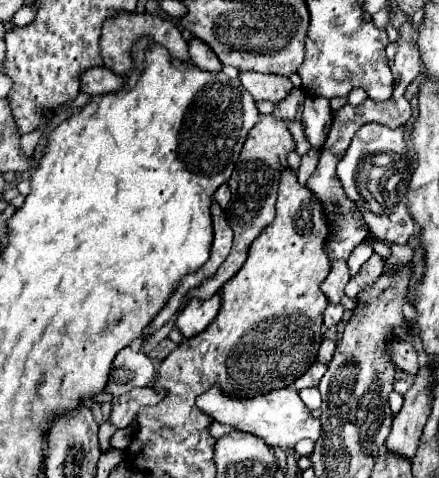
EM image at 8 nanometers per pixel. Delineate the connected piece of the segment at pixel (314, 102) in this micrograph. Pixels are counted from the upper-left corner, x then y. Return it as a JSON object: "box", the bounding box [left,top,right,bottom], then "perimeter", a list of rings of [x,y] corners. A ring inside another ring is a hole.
{"box":[302,98,332,148],"perimeter":[[[306,98],[302,124],[306,128],[308,142],[314,148],[322,148],[322,144],[330,132],[330,124],[332,124],[330,102],[324,98]]]}

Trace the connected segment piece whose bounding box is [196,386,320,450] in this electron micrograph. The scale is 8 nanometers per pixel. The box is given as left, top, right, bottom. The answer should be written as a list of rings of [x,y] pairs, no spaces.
[[[214,386],[206,390],[204,394],[200,394],[200,398],[196,399],[196,405],[212,420],[220,424],[228,424],[236,430],[254,434],[266,440],[266,444],[272,448],[284,450],[288,446],[296,446],[296,442],[302,438],[310,438],[316,442],[320,437],[320,420],[312,418],[312,412],[300,400],[298,392],[292,388],[280,388],[280,390],[272,390],[252,398],[232,398],[224,394],[218,386]]]

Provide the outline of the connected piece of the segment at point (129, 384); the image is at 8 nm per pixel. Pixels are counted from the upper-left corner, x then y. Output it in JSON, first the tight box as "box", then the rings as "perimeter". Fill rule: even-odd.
{"box":[104,348,154,396],"perimeter":[[[124,348],[118,352],[118,356],[112,362],[112,370],[104,392],[112,396],[120,396],[124,392],[130,392],[136,386],[138,388],[150,386],[152,382],[154,382],[152,360],[140,350]]]}

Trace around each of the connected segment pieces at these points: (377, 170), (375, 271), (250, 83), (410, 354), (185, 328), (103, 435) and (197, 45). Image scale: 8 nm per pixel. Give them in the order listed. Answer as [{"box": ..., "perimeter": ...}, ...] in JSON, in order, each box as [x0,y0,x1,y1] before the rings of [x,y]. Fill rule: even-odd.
[{"box":[338,122,414,244],"perimeter":[[[378,122],[364,124],[352,138],[350,148],[338,164],[338,176],[346,194],[358,204],[362,218],[376,240],[406,244],[414,234],[414,222],[406,208],[406,188],[410,182],[410,158],[404,144],[404,126],[388,128]]]},{"box":[346,254,384,298],"perimeter":[[[372,254],[360,268],[360,272],[356,276],[350,278],[348,286],[346,286],[346,296],[356,298],[356,294],[360,292],[360,288],[372,284],[376,280],[376,276],[380,276],[380,272],[384,270],[384,260],[378,254]]]},{"box":[240,72,292,102],"perimeter":[[[240,72],[240,82],[252,94],[254,100],[280,102],[292,90],[292,82],[286,76],[278,76],[278,74]]]},{"box":[390,332,420,374],"perimeter":[[[398,332],[398,334],[400,334],[400,340],[394,340],[392,342],[392,350],[390,350],[392,352],[392,360],[406,374],[416,374],[418,372],[418,366],[420,366],[418,364],[418,352],[406,340],[406,336],[402,332]]]},{"box":[176,294,220,338],"perimeter":[[[220,294],[212,296],[210,300],[190,300],[176,318],[176,328],[182,332],[182,336],[192,338],[200,334],[218,314],[220,300]]]},{"box":[100,422,118,450],"perimeter":[[[104,422],[102,426],[100,426],[100,446],[102,446],[102,450],[108,450],[110,448],[110,438],[112,438],[112,434],[116,432],[118,428],[114,426],[114,424],[108,424],[108,422]]]},{"box":[188,38,222,72],"perimeter":[[[190,38],[188,42],[188,52],[190,52],[190,60],[208,72],[220,72],[222,62],[218,60],[218,56],[212,52],[212,48],[208,48],[208,44],[204,44],[200,38]]]}]

